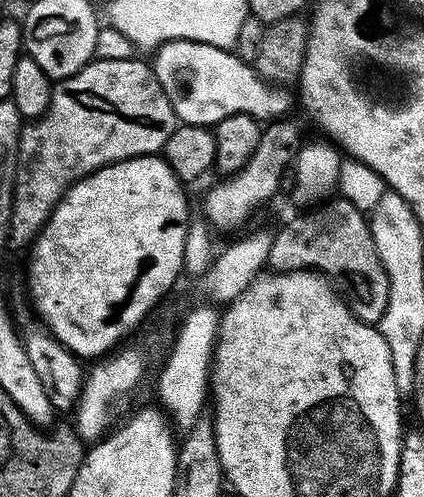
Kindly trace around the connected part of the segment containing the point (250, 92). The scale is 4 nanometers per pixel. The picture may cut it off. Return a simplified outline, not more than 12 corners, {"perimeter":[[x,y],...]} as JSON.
{"perimeter":[[168,41],[150,64],[177,122],[294,105],[235,52]]}

